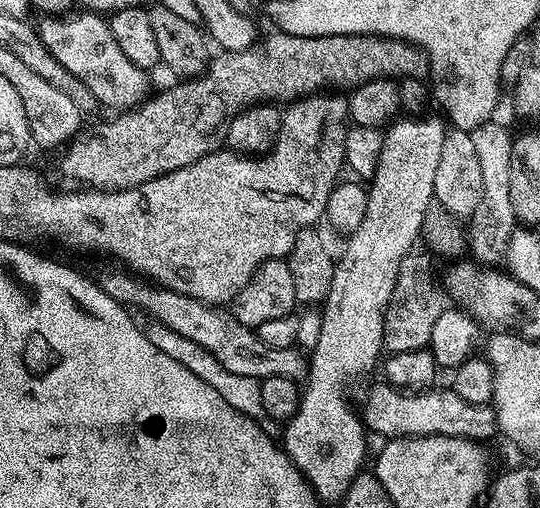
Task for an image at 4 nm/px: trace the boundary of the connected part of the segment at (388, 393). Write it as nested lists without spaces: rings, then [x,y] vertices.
[[[380,383],[365,397],[365,406],[359,409],[359,416],[370,434],[378,433],[381,439],[395,437],[426,437],[447,435],[467,437],[473,441],[484,440],[498,432],[497,412],[492,404],[467,403],[455,395],[451,387],[434,387],[420,391],[394,389],[388,383]]]

